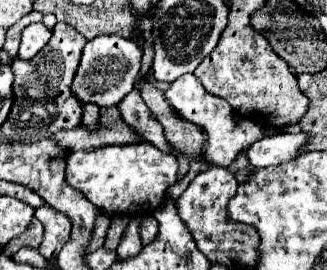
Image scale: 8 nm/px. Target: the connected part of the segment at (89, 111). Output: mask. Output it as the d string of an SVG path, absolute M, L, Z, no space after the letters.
M86 103L84 105L84 115L82 115L82 123L88 131L96 131L98 129L98 105Z

